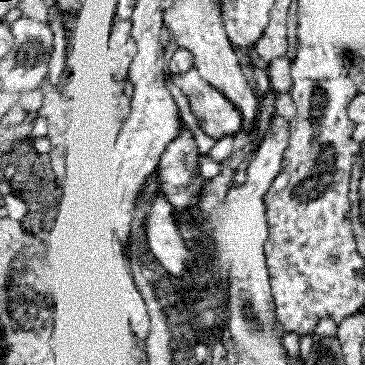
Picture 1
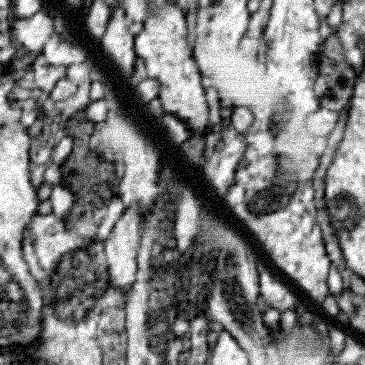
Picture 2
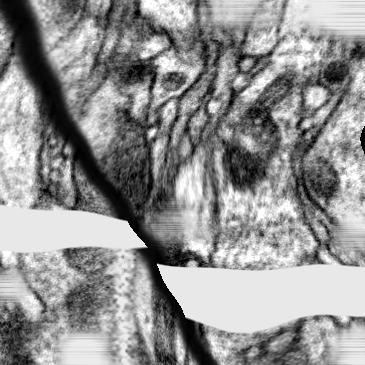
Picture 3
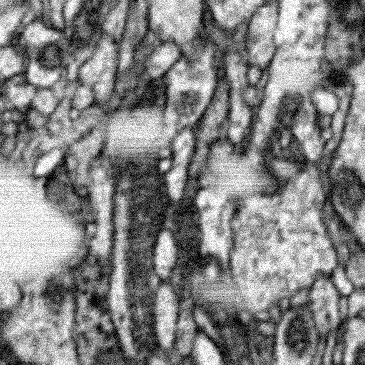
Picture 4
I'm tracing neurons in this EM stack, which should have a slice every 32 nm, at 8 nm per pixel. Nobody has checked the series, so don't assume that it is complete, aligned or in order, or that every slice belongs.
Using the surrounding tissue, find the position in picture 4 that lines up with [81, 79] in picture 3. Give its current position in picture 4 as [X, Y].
[104, 97]

